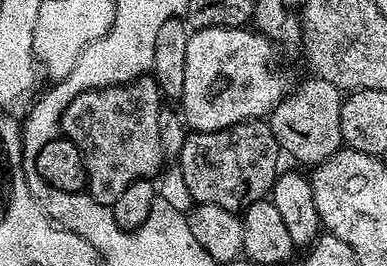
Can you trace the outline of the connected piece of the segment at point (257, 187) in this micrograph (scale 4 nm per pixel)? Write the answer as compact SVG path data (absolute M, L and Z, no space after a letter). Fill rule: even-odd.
M259 118L245 120L239 124L233 124L230 128L215 132L191 131L187 135L180 154L176 157L176 164L182 171L182 184L186 187L187 194L194 199L195 205L211 204L212 206L220 206L229 212L241 214L248 206L263 199L274 187L274 182L280 175L278 156L280 157L280 149L270 125L265 119Z

